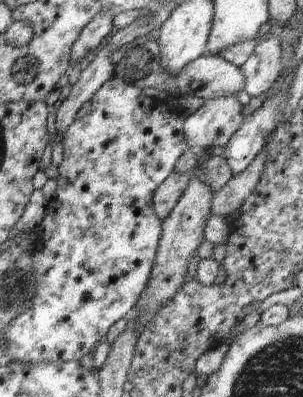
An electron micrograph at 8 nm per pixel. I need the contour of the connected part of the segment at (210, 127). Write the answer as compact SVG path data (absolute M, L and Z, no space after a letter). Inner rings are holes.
M236 94L227 98L210 98L184 122L185 140L191 150L225 146L229 137L241 126L243 105Z

